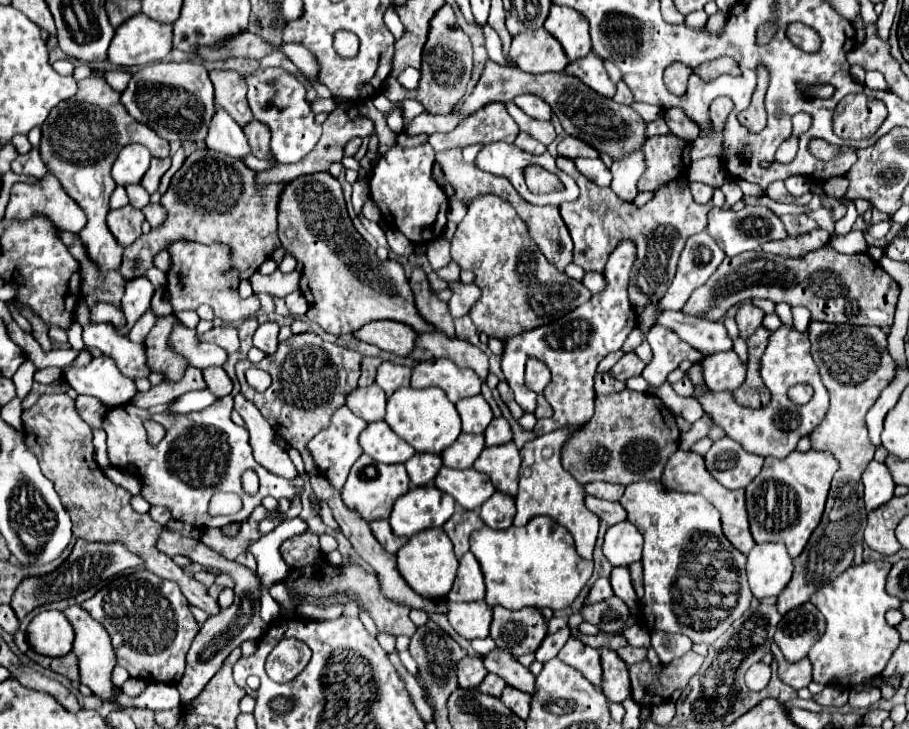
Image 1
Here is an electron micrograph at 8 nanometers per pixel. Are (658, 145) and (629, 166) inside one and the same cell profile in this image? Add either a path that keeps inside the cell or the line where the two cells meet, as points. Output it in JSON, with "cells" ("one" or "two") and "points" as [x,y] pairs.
{"cells":"two","points":[[639,192],[637,190],[637,184],[640,180],[640,177],[644,174],[644,171],[646,171],[646,159],[644,159],[644,152],[642,150]]}

